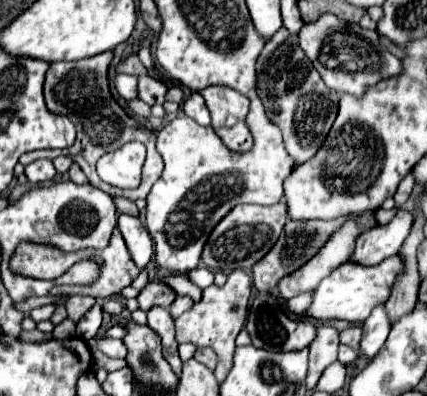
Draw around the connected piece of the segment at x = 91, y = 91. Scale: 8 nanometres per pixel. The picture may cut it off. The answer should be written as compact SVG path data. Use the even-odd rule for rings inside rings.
M102 52L102 54L86 58L86 60L76 60L76 62L62 60L62 62L52 62L50 64L50 70L46 72L46 82L44 82L46 106L48 106L50 112L64 114L72 120L72 124L76 126L76 142L68 150L34 150L34 152L28 152L20 158L20 164L28 166L30 162L40 160L40 158L52 160L56 156L72 156L72 160L88 176L90 184L104 190L106 194L120 194L120 196L126 196L130 200L138 200L138 198L148 196L152 184L162 174L164 162L162 156L158 156L154 132L150 128L142 128L142 124L138 120L128 116L126 110L116 102L116 98L110 92L108 68L112 64L112 58L114 58L114 52ZM132 140L138 140L138 142L146 144L147 148L140 186L134 188L134 190L124 190L124 188L116 188L116 186L110 186L104 180L100 180L100 176L96 174L98 158L106 152L112 152L112 150L132 142Z

